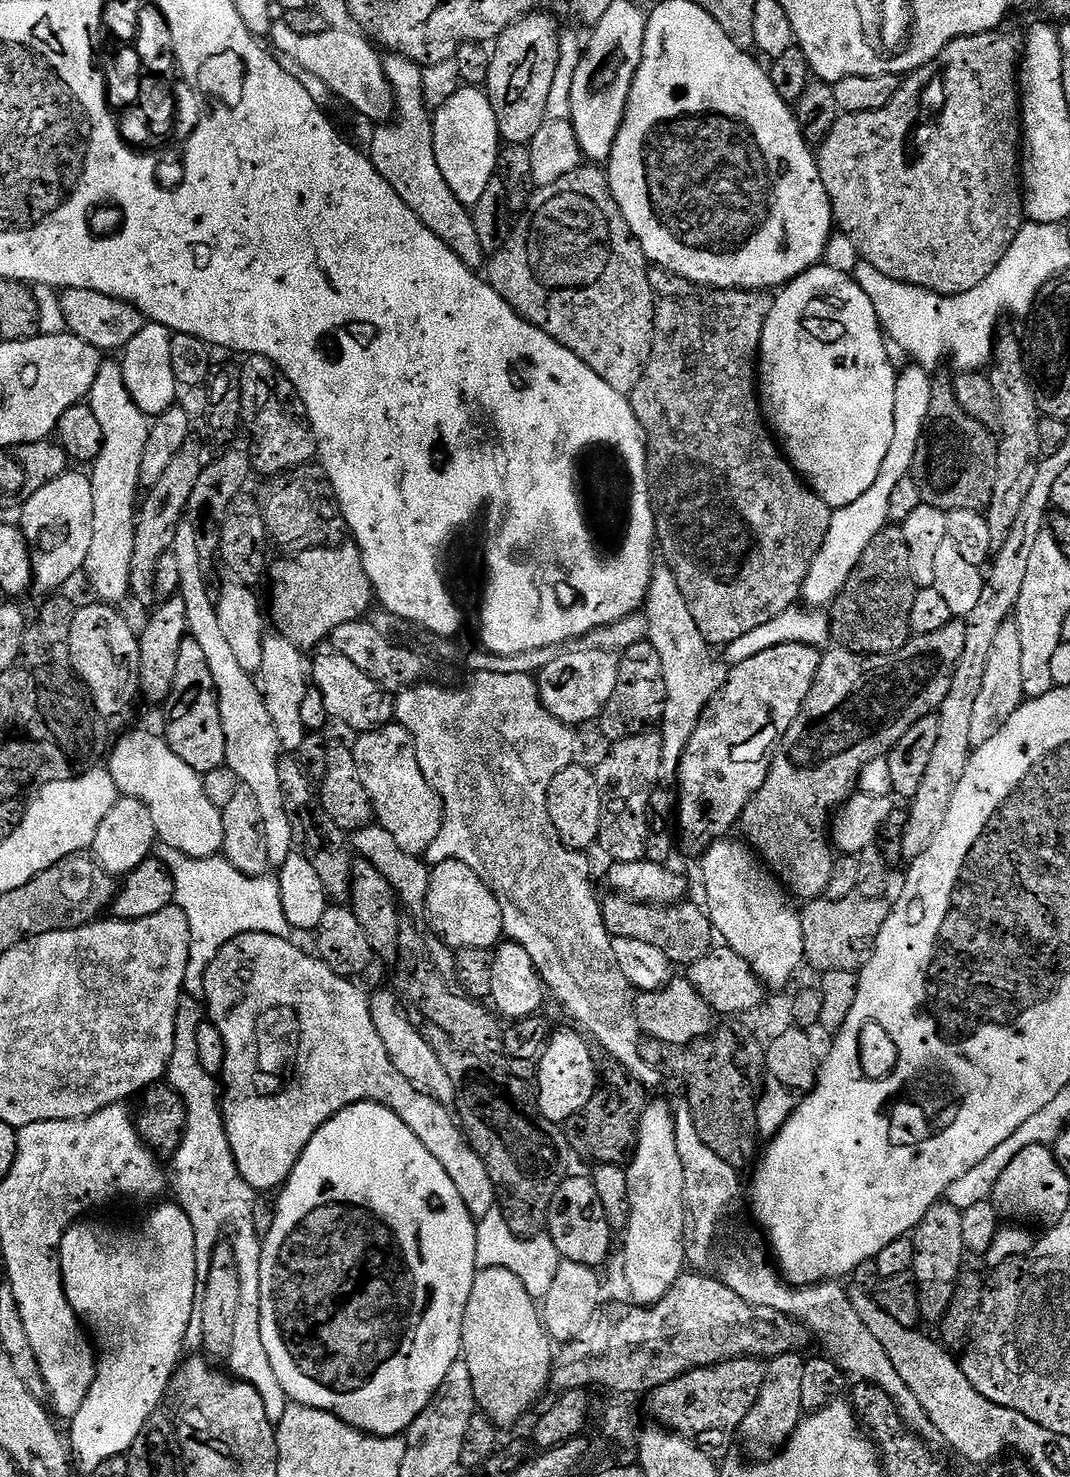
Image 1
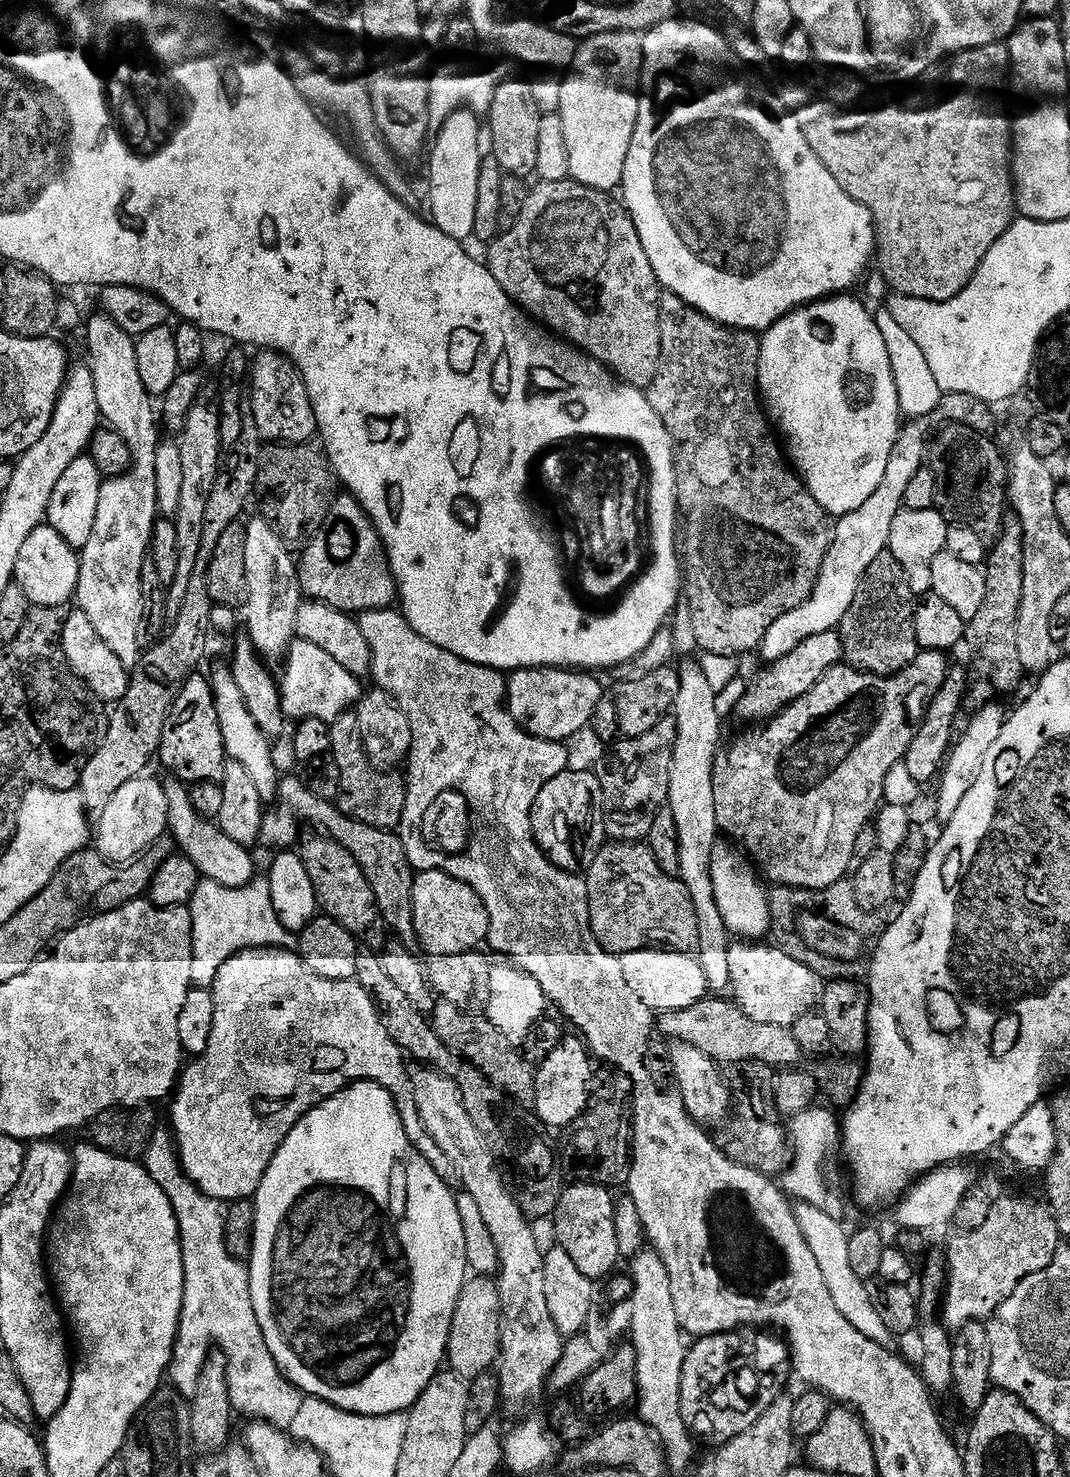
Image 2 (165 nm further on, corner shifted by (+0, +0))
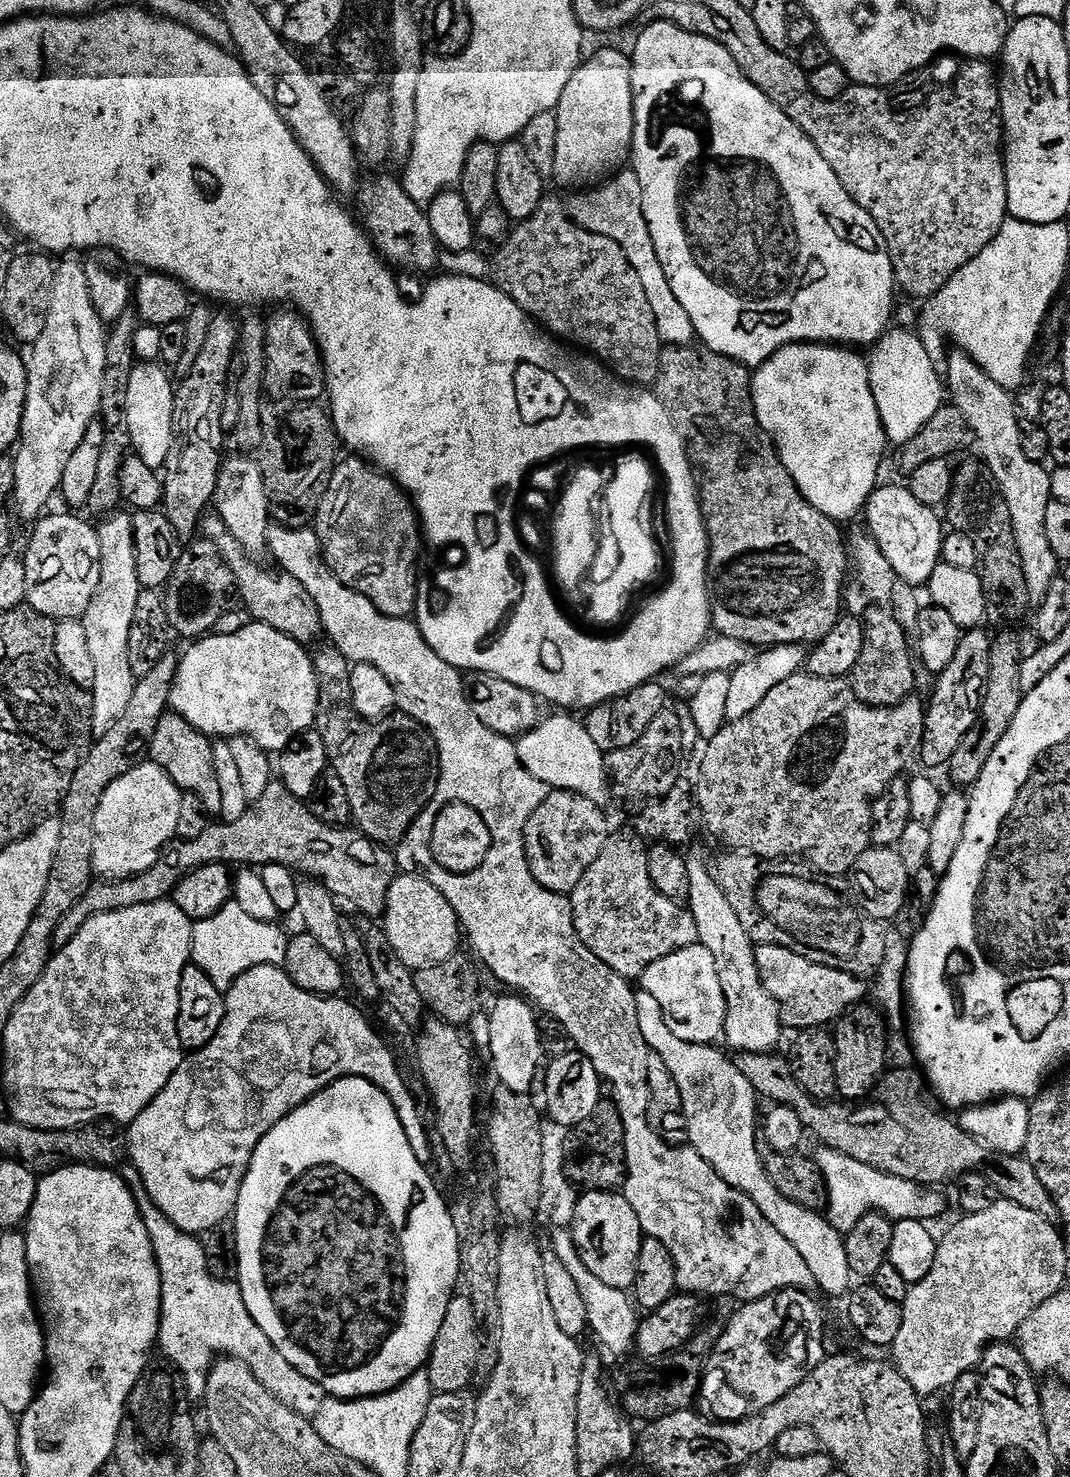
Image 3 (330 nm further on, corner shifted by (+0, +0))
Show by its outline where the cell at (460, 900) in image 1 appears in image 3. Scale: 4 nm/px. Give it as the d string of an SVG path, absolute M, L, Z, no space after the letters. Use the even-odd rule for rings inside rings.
M397 875L396 881L390 886L382 927L390 946L394 946L394 954L398 954L398 958L402 958L402 962L406 962L406 966L413 970L446 962L451 956L457 955L459 948L456 947L460 940L462 944L462 929L460 920L454 914L454 906L450 906L450 902L442 898L440 891L430 886L430 882L426 882L426 878L421 876Z

